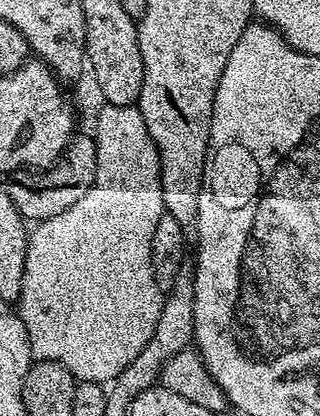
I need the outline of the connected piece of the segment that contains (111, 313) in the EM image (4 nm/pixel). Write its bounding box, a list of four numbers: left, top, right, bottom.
[17,155,165,384]

